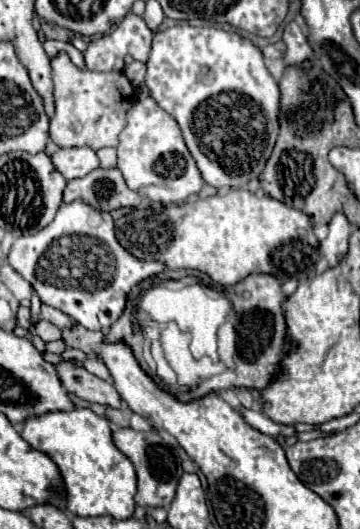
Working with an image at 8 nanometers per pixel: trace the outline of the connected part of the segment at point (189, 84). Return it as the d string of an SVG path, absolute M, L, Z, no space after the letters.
M188 23L156 31L144 83L156 103L178 121L184 141L208 185L238 189L260 175L278 135L280 91L264 65L262 51L250 39L220 27L192 27Z

